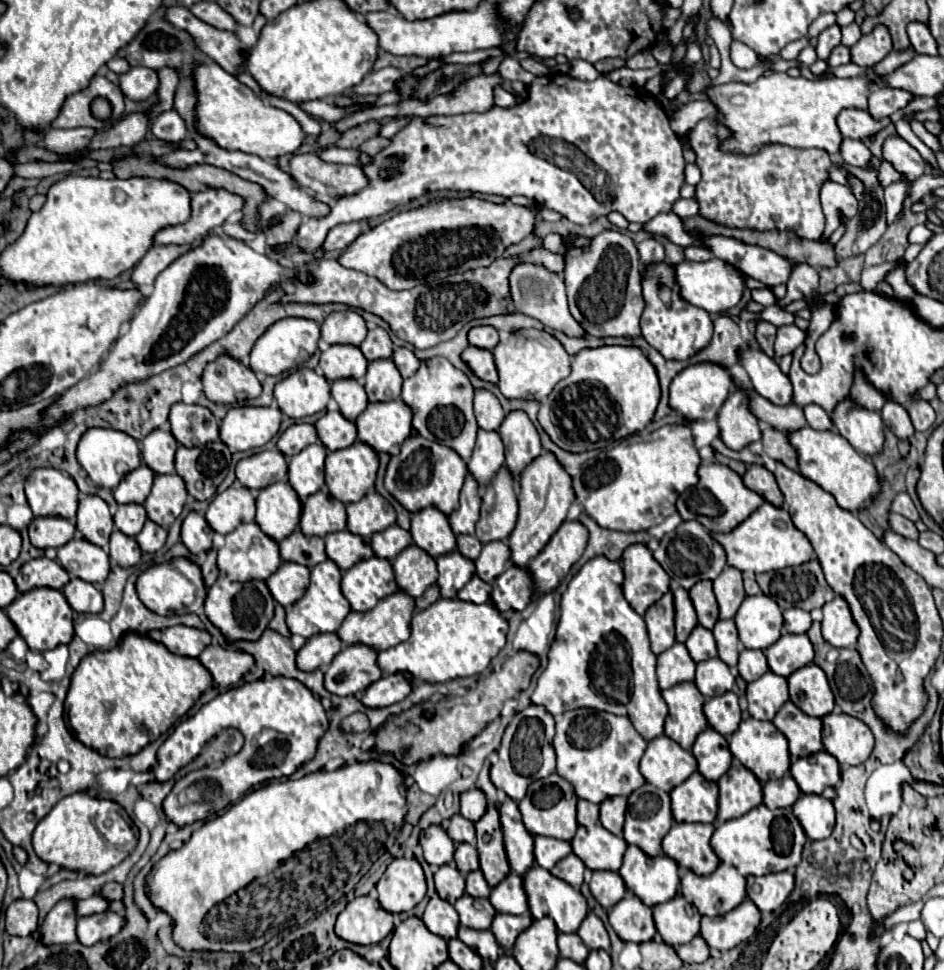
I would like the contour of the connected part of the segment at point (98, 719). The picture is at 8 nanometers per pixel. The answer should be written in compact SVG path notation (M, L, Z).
M126 634L116 648L88 654L72 672L68 696L64 702L64 722L74 738L90 750L96 750L108 758L124 758L128 754L138 754L144 746L162 736L194 706L210 682L210 672L196 658L176 656L160 642L140 634Z

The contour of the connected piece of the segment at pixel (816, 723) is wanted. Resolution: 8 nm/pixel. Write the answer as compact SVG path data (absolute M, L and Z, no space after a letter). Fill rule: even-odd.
M786 702L776 714L776 728L786 736L792 758L804 758L822 750L822 720L804 714L794 702Z

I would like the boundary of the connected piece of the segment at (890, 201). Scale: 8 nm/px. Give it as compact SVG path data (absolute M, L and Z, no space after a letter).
M902 178L900 182L894 182L890 186L884 188L884 200L886 200L886 222L888 226L896 220L900 208L902 208L902 202L906 198L906 192L908 192L910 184L906 182L906 178Z

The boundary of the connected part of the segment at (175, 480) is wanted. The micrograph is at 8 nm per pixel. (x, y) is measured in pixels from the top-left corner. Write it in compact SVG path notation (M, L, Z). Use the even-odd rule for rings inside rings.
M158 474L146 502L142 504L148 520L164 526L166 530L180 516L186 502L186 486L178 474Z

